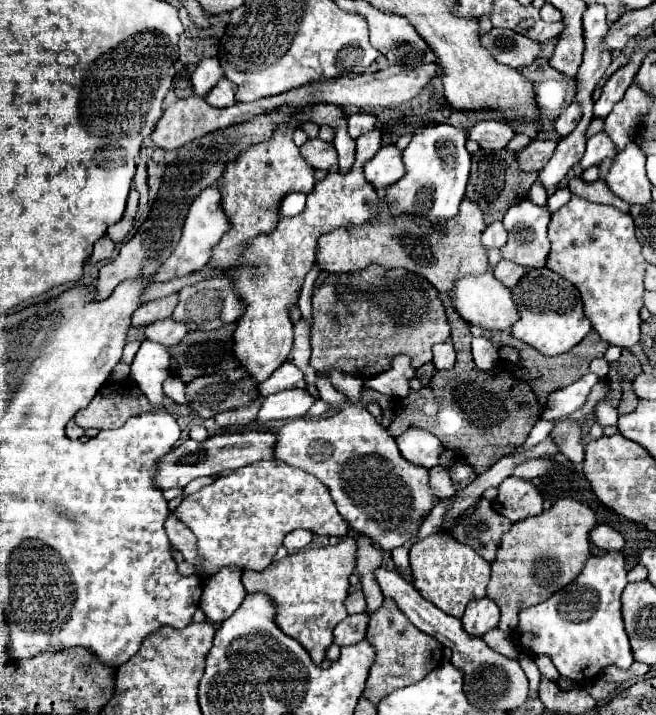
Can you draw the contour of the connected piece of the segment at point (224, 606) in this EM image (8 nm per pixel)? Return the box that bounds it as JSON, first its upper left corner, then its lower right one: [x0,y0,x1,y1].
[201,566,245,624]

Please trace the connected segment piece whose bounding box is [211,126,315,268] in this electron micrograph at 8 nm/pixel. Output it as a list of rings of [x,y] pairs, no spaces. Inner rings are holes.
[[[281,126],[269,142],[263,142],[259,146],[251,146],[245,154],[237,158],[237,162],[231,162],[223,174],[223,178],[217,182],[223,194],[223,208],[227,212],[227,218],[231,220],[233,228],[229,234],[223,236],[219,246],[215,248],[215,254],[211,260],[217,262],[221,268],[231,268],[241,262],[241,254],[247,248],[247,240],[255,238],[257,234],[267,234],[275,228],[279,216],[277,206],[283,200],[283,196],[291,190],[295,192],[311,192],[315,186],[313,168],[305,164],[305,160],[299,154],[299,148],[293,142],[293,134],[289,132],[293,126]]]

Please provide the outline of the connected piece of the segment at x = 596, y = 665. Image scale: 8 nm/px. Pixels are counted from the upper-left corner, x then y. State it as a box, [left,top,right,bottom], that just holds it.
[514,552,635,686]

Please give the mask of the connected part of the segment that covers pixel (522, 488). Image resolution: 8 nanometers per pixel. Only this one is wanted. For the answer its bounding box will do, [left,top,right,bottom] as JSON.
[493,476,543,522]

